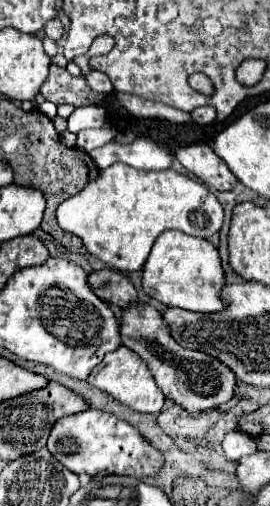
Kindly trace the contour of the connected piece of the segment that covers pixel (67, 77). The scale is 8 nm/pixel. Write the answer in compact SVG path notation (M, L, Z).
M56 64L50 66L50 74L46 82L40 88L40 94L58 104L72 104L72 106L90 106L90 104L102 104L104 94L94 92L84 76L74 78L66 68L60 68Z

